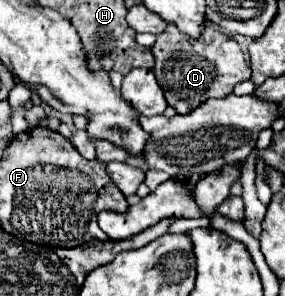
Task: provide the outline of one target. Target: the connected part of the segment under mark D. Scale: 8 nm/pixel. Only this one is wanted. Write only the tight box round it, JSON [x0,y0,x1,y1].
[151,26,251,114]

